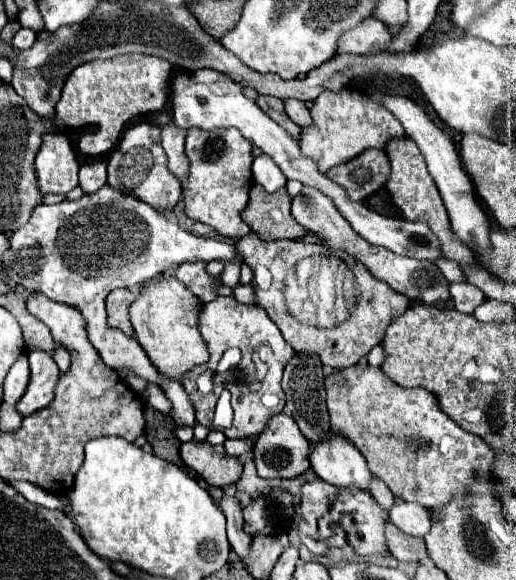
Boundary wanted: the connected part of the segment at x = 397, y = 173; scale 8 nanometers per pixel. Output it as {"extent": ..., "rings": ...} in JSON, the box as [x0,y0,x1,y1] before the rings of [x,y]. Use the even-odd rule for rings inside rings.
{"extent":[385,137,481,265],"rings":[[[409,137],[403,139],[395,139],[389,141],[385,147],[389,159],[391,159],[391,175],[387,179],[387,191],[391,193],[393,203],[403,211],[403,217],[407,221],[423,221],[429,225],[429,229],[435,233],[435,237],[439,239],[443,255],[450,260],[458,263],[458,265],[477,265],[481,264],[477,261],[475,253],[461,240],[455,237],[455,233],[451,231],[451,223],[449,223],[449,215],[445,211],[443,199],[439,197],[439,191],[435,189],[433,179],[427,173],[425,167],[425,159],[419,153],[415,141],[411,141]]]}

